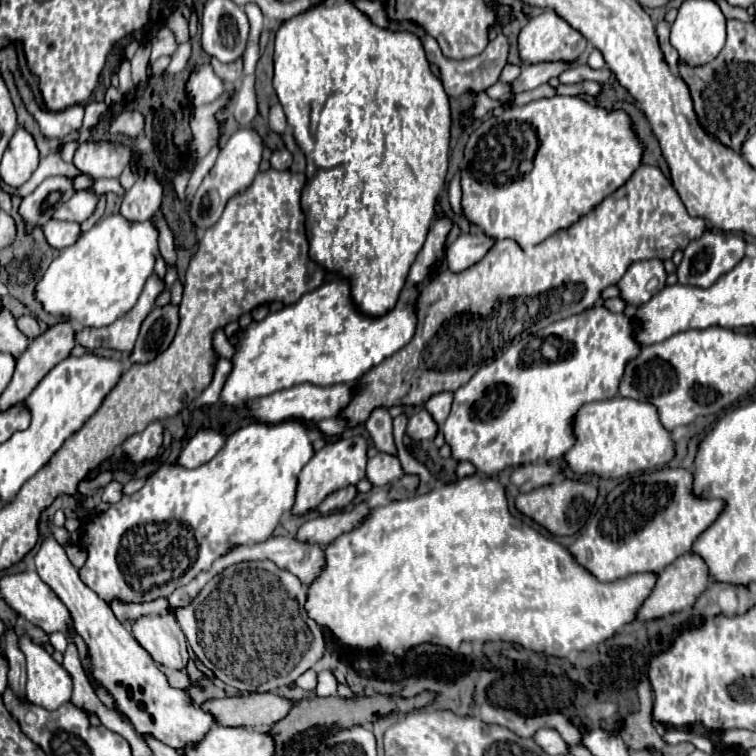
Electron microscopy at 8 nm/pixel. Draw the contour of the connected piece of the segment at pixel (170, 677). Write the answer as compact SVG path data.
M165 669L165 675L167 675L167 681L171 687L177 687L177 689L185 689L191 685L189 677L187 677L187 671L167 671Z

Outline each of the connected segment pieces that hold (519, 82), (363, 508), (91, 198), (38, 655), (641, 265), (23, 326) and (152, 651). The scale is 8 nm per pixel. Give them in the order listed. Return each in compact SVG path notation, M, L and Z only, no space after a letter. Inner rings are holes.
M535 63L535 65L523 65L521 67L521 75L511 81L511 91L513 93L521 93L521 91L529 91L535 89L543 83L547 83L551 77L559 77L561 71L573 67L571 63Z
M361 503L349 513L331 513L327 517L309 519L299 527L297 539L303 543L327 545L333 539L337 539L337 535L341 535L341 531L351 531L353 527L357 527L357 523L361 523L361 519L365 519L367 513L369 513L367 505Z
M77 191L73 195L73 199L69 199L67 205L59 207L53 213L53 219L67 219L67 221L83 223L89 215L93 215L93 211L97 207L97 199L99 199L99 195L93 195L87 191Z
M23 633L17 635L17 645L27 657L27 701L49 711L67 703L73 689L69 673Z
M645 259L645 261L635 261L627 267L625 275L621 277L621 281L617 283L619 289L619 297L627 303L627 305L641 305L645 301L651 299L651 293L645 289L647 281L651 277L657 277L661 285L665 285L665 269L663 269L663 261L661 259Z
M31 315L19 317L19 319L17 319L17 327L21 329L21 333L23 333L27 339L35 339L37 335L41 335L41 329L39 329L35 317L31 317Z
M173 615L139 617L133 623L135 639L141 647L167 669L185 669L189 663L187 639Z

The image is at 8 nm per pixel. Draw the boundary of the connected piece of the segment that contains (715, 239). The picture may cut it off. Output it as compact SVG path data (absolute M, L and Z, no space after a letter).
M707 231L703 237L693 239L683 255L681 265L677 267L677 277L681 285L693 285L707 289L711 287L723 273L731 271L743 257L745 257L745 241L739 235L733 233L719 233L719 231Z

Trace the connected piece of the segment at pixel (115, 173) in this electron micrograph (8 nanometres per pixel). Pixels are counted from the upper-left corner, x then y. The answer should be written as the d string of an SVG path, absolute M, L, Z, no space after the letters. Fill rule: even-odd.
M85 141L77 147L73 163L79 171L99 177L119 177L121 171L129 165L131 151L119 143L111 141Z

